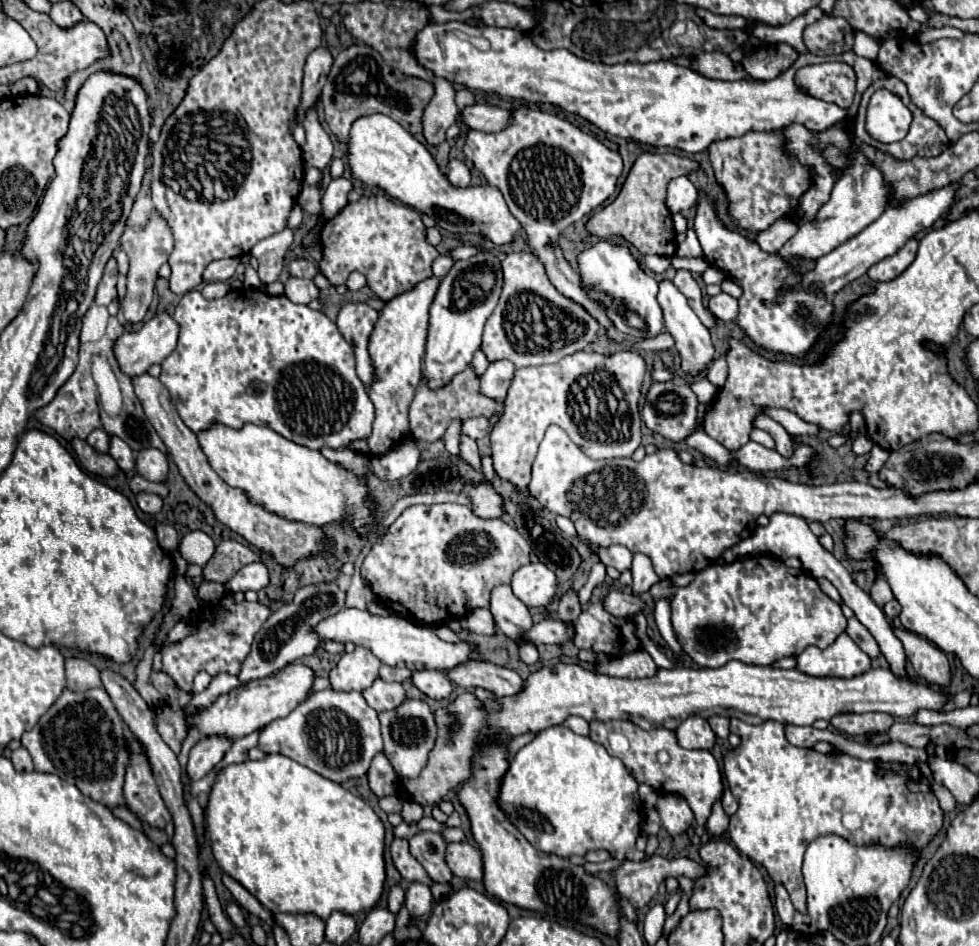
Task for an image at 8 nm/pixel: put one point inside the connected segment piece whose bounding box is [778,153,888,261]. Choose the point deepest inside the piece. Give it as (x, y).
(859, 196)

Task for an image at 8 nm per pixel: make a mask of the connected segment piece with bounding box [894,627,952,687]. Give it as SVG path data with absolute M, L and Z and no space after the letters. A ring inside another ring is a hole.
M894 629L896 637L902 641L904 651L908 655L908 661L912 663L914 671L926 679L928 685L938 685L938 687L946 687L950 685L952 673L950 673L950 663L946 659L946 655L928 639L910 633L906 629Z

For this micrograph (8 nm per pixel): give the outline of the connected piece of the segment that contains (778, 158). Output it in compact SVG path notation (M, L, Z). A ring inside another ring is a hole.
M746 133L742 137L716 141L710 145L710 163L716 181L728 197L728 213L736 227L744 231L764 231L776 219L794 219L800 197L810 189L812 175L794 155L784 151L786 139L780 133Z

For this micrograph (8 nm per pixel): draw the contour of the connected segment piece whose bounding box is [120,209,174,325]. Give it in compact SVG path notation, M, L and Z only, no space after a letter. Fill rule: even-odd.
M152 209L148 221L140 229L126 227L126 231L120 239L120 245L130 259L128 293L126 293L126 299L122 303L122 317L124 317L126 323L132 325L132 323L142 321L146 311L148 311L148 305L150 305L152 295L154 295L154 283L158 279L158 267L168 261L168 257L172 253L172 247L174 247L174 237L172 237L172 229L168 227L166 219L156 209Z

